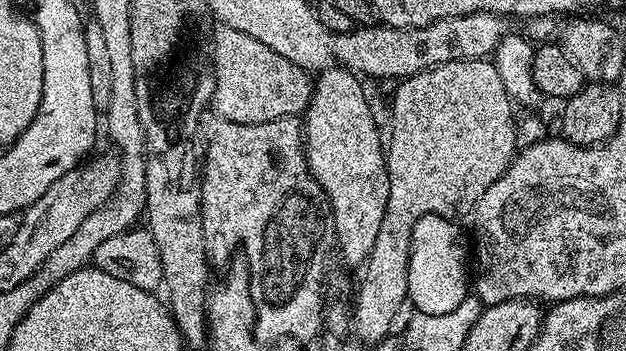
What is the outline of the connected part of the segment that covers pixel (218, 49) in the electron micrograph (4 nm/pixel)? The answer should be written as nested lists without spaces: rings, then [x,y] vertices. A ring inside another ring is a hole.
[[[225,23],[211,32],[210,62],[216,79],[210,107],[226,121],[265,123],[287,115],[300,117],[312,100],[314,83],[309,72],[286,61],[286,57],[262,45],[262,41],[254,41],[254,37],[238,33],[238,29],[230,29]]]

